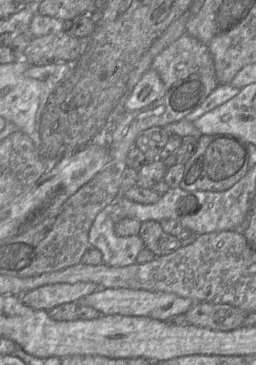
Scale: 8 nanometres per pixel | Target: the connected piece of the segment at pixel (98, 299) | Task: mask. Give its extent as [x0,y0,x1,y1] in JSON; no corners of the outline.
[76,288,195,321]

